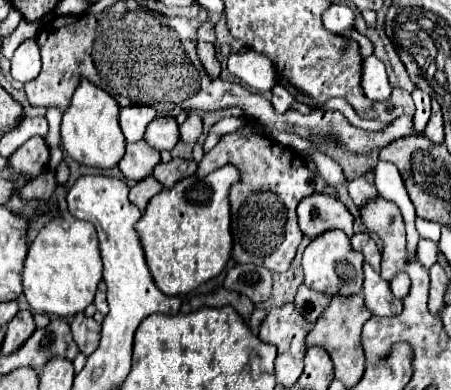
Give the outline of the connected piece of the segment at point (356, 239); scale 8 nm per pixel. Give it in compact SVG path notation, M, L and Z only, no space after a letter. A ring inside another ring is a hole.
M354 234L350 240L352 240L352 248L358 250L358 252L362 252L364 258L366 258L366 262L368 262L376 272L380 272L382 254L380 254L376 242L374 242L368 234Z

